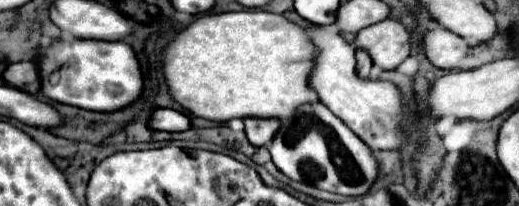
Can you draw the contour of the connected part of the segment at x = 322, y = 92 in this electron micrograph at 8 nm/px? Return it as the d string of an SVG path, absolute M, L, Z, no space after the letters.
M307 24L305 32L317 48L315 64L307 78L309 88L339 116L371 150L395 150L403 144L401 126L401 96L391 82L363 80L355 72L355 48L327 26Z

